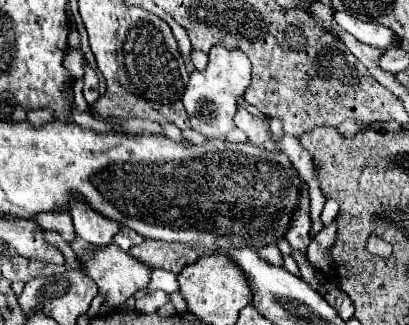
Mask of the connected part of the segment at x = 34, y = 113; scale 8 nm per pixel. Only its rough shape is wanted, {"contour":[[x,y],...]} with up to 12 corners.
{"contour":[[48,108],[32,110],[27,119],[34,128],[42,128],[52,120],[54,113]]}

